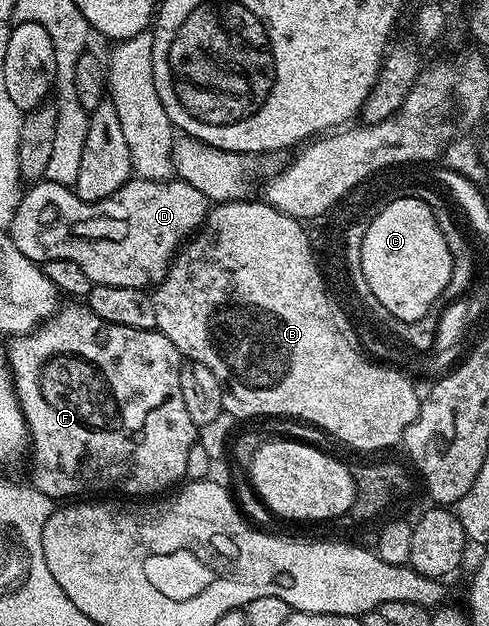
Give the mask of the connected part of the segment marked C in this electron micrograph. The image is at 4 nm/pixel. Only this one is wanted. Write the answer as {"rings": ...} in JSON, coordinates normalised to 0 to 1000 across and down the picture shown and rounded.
{"rings":[[[836,313],[791,324],[753,351],[742,377],[738,428],[767,478],[791,492],[791,498],[800,498],[814,516],[847,514],[894,487],[894,476],[922,447],[926,411],[881,332],[873,332],[865,319]]]}

